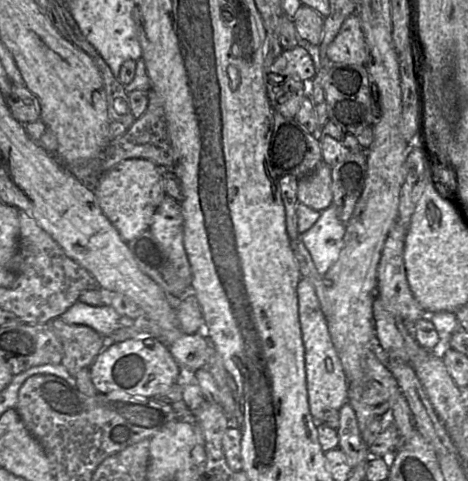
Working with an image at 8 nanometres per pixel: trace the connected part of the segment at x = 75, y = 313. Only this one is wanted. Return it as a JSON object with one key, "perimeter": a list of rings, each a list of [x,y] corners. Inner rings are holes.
{"perimeter":[[[76,301],[60,317],[66,324],[86,325],[105,339],[122,327],[132,326],[135,319],[119,315],[110,305],[90,306]]]}

